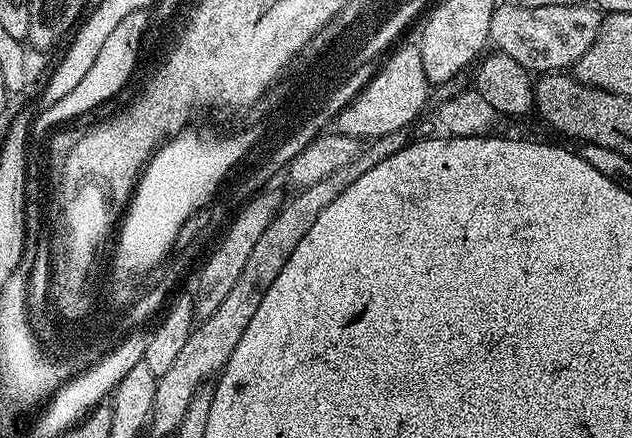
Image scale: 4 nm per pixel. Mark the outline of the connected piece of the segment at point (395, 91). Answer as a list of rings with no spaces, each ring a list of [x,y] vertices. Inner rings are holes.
[[[410,42],[403,48],[395,47],[386,65],[375,71],[365,87],[366,92],[358,96],[358,104],[350,112],[336,119],[337,131],[345,136],[354,136],[359,142],[378,140],[384,134],[392,134],[409,129],[409,124],[422,112],[426,99],[430,96],[432,85],[424,74],[424,62],[420,62],[417,43]]]

